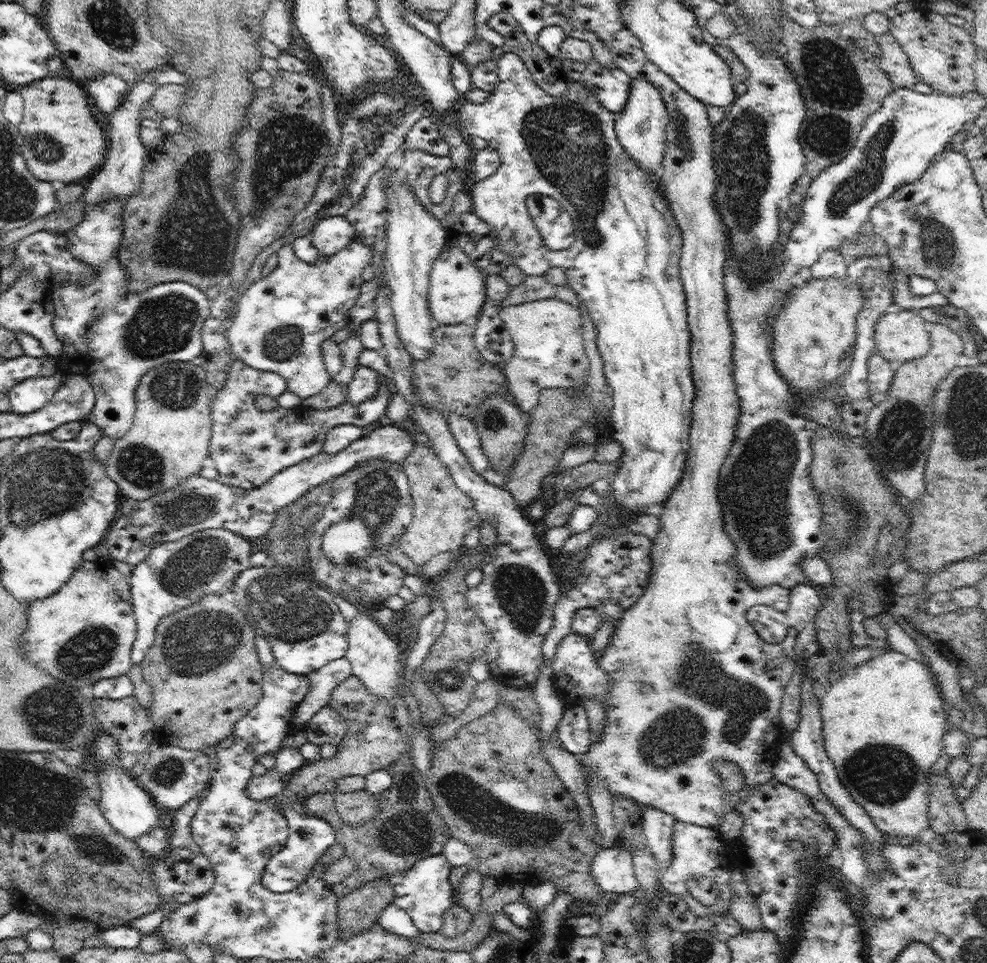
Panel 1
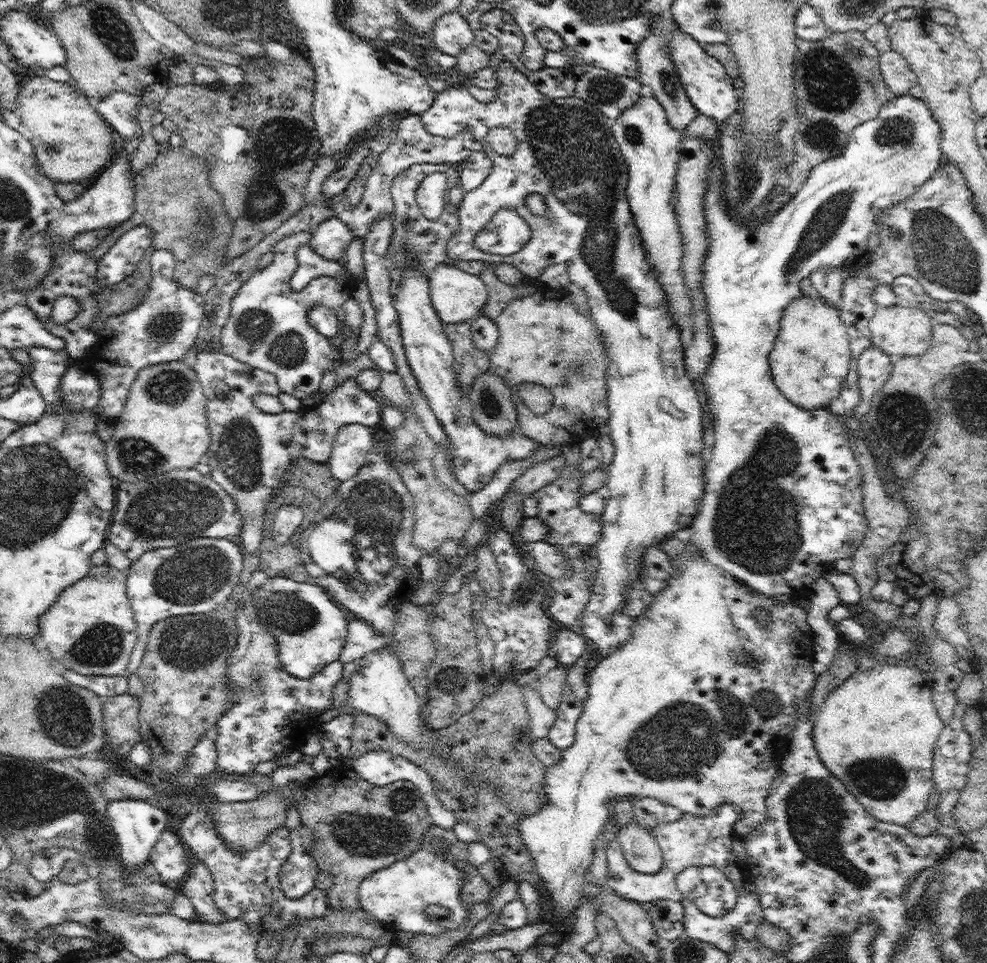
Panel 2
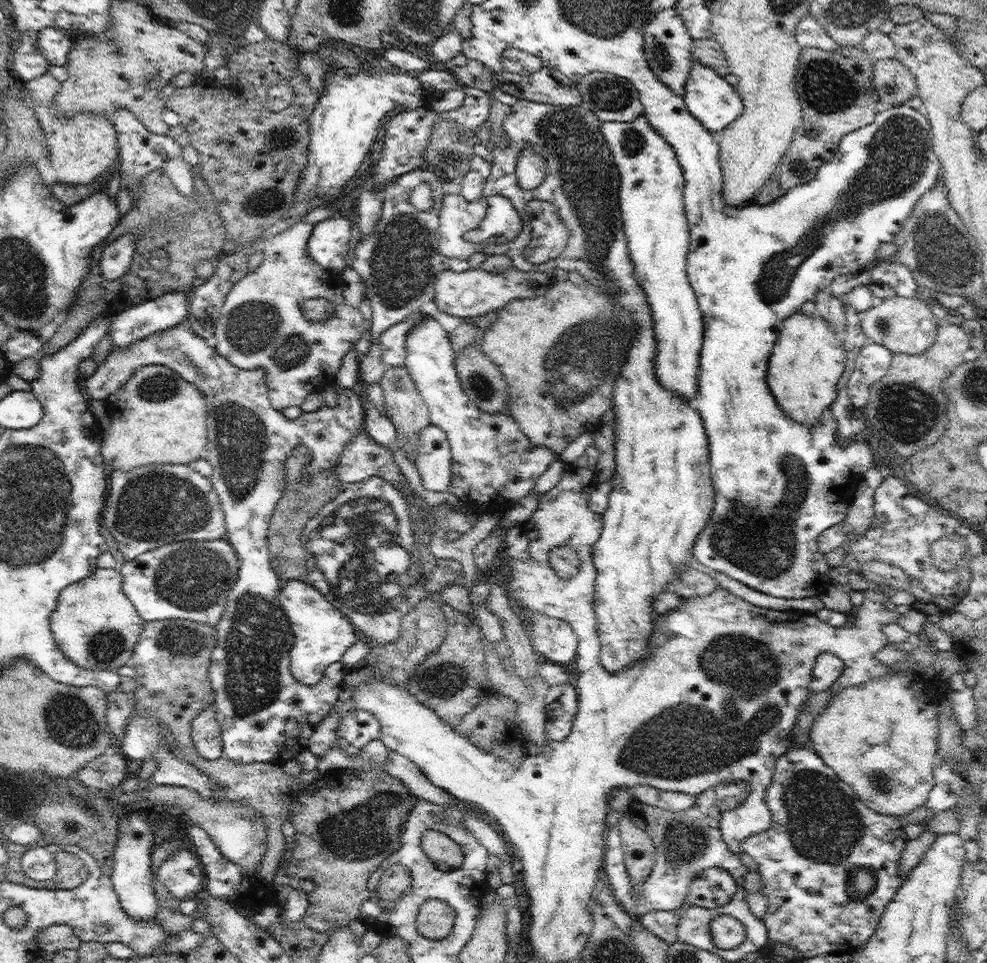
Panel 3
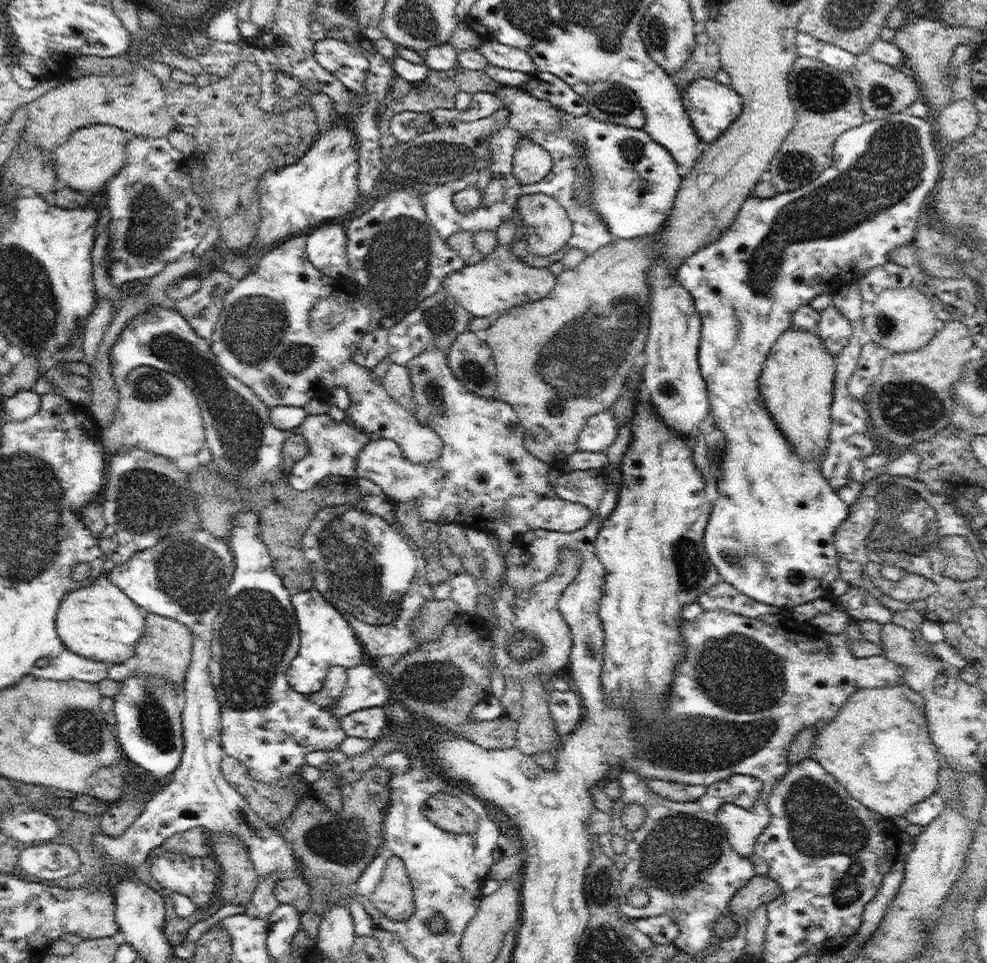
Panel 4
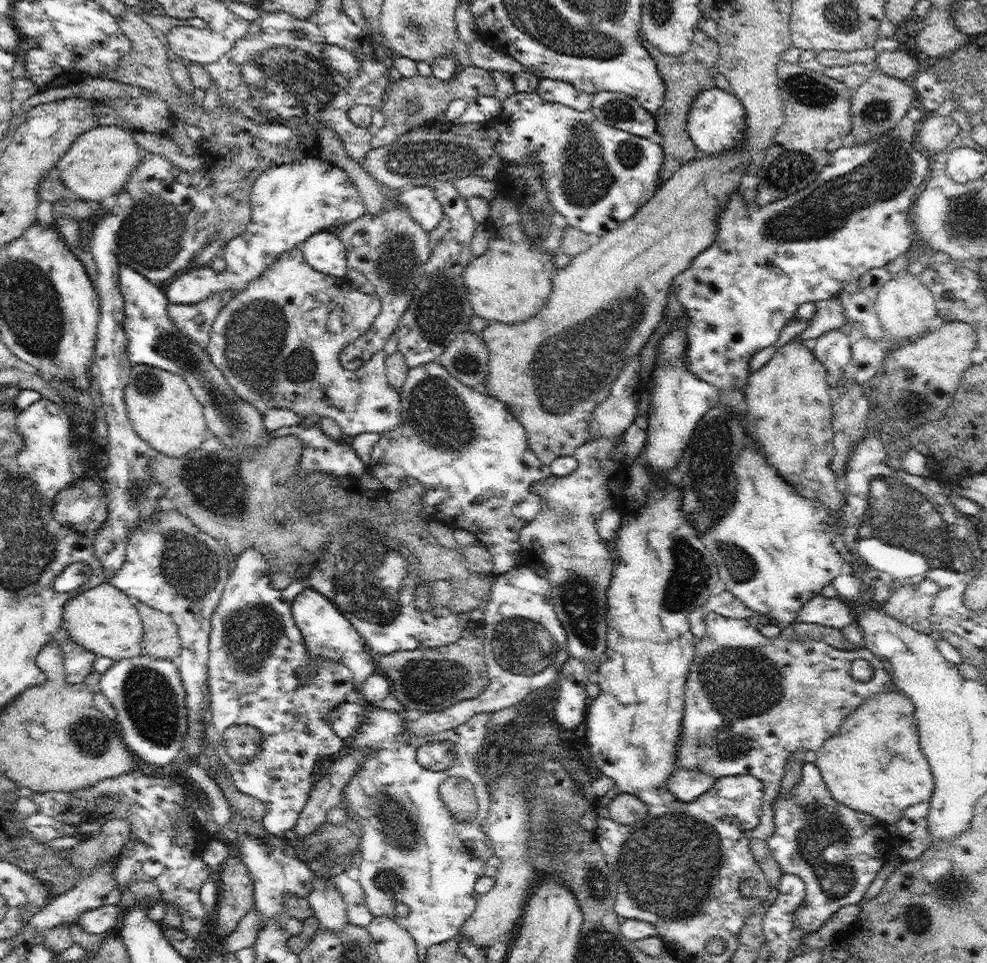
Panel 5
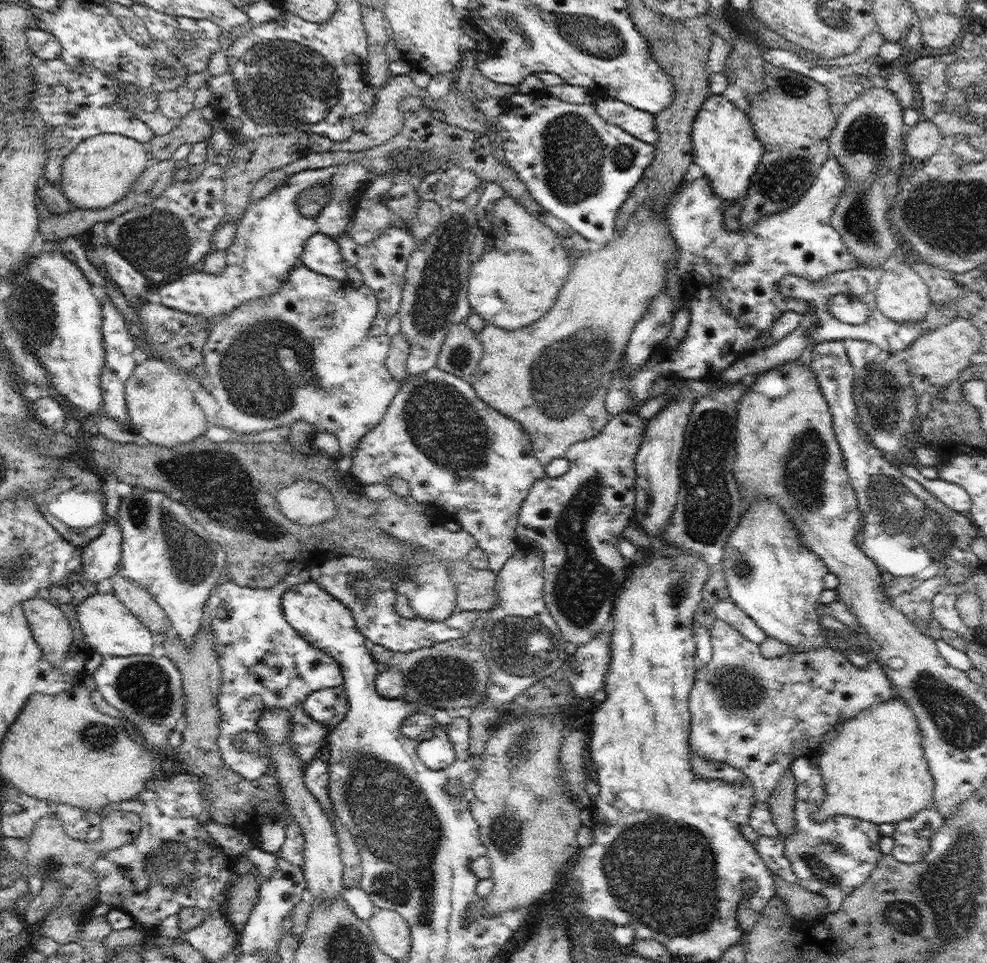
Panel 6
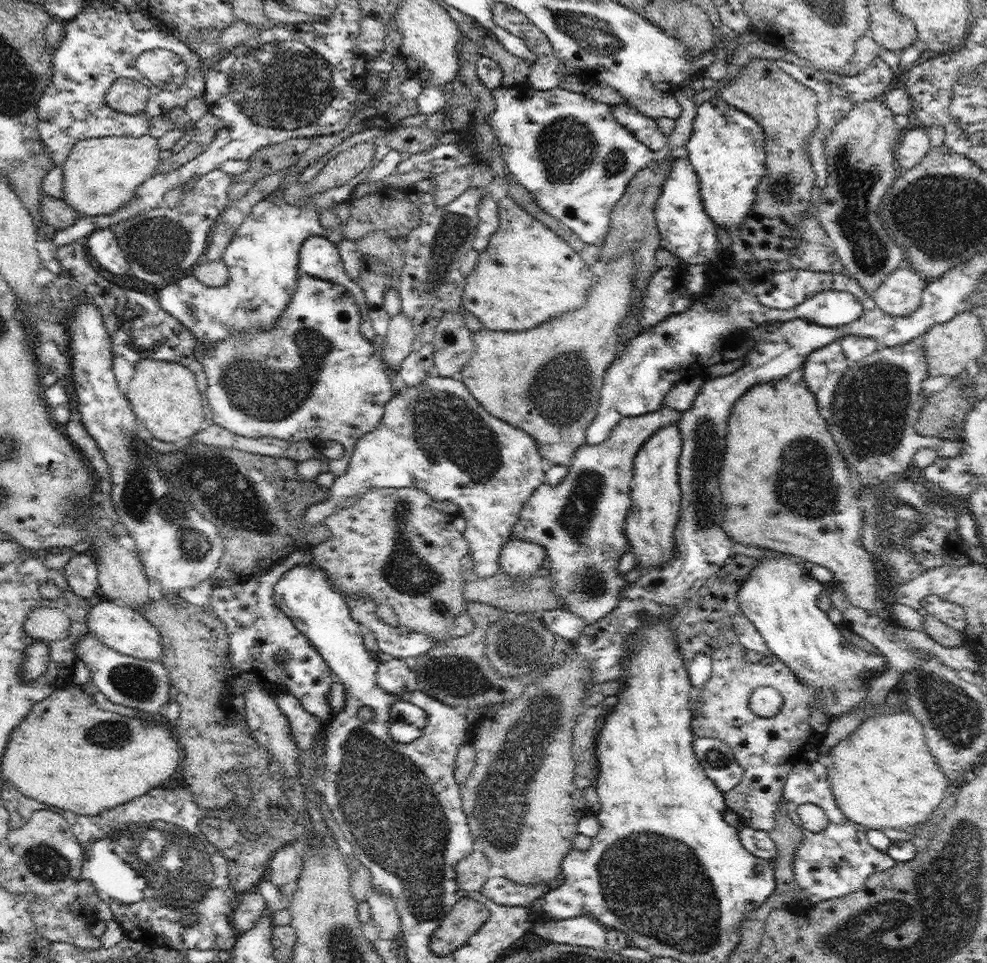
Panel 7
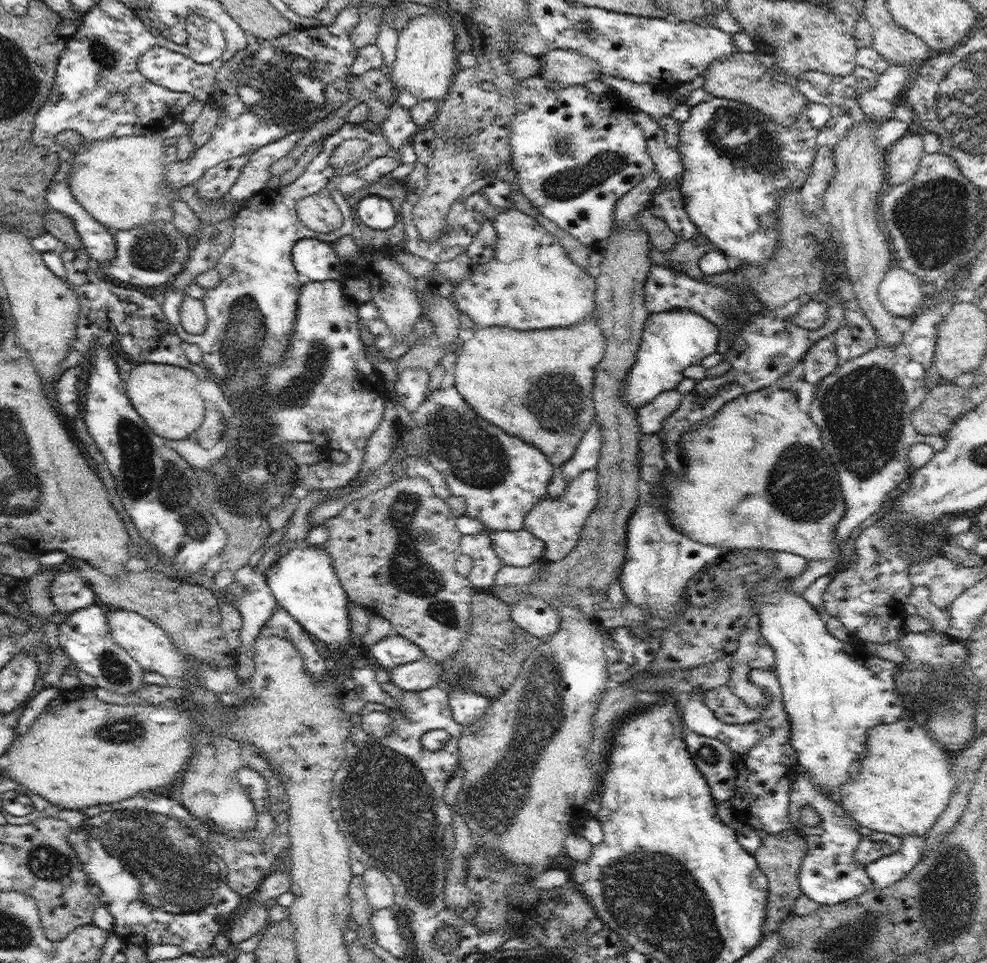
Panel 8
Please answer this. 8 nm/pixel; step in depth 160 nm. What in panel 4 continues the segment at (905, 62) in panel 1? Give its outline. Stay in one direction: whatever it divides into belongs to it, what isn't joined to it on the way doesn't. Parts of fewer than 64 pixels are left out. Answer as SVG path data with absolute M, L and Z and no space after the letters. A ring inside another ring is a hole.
M867 51L857 55L854 64L856 85L859 88L862 110L866 120L883 119L885 116L902 113L918 100L921 95L920 84L905 68L890 66L882 61L874 60Z

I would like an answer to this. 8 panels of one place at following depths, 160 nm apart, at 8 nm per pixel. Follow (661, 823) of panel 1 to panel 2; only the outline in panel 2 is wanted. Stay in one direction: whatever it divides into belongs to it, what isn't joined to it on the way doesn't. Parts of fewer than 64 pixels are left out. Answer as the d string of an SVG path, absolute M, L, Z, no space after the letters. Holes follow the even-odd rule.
M636 797L632 803L636 822L651 833L656 825L672 823L683 816L683 813L675 806L664 804L657 798Z

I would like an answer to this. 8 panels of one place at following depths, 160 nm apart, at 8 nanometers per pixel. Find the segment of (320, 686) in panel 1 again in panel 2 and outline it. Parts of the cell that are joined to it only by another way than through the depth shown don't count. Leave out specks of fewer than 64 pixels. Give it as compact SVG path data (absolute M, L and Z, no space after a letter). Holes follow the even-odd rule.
M349 616L349 625L347 626L347 643L340 655L340 662L359 660L367 652L374 651L378 647L384 647L391 643L393 633L383 635L374 630L370 624L361 618Z

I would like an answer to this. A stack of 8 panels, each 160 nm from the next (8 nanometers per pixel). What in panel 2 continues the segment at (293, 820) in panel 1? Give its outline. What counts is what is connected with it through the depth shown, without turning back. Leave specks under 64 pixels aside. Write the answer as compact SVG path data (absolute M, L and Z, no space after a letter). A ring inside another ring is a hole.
M300 824L289 832L291 851L279 870L279 881L284 894L291 899L307 895L315 887L319 873L313 850L317 836L310 826Z

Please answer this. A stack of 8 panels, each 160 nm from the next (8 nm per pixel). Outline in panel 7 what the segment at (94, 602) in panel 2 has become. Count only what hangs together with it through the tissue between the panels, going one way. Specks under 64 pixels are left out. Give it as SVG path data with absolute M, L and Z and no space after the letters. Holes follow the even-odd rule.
M103 598L100 603L90 607L87 627L104 646L120 654L161 662L163 643L158 629L139 611L126 604Z

